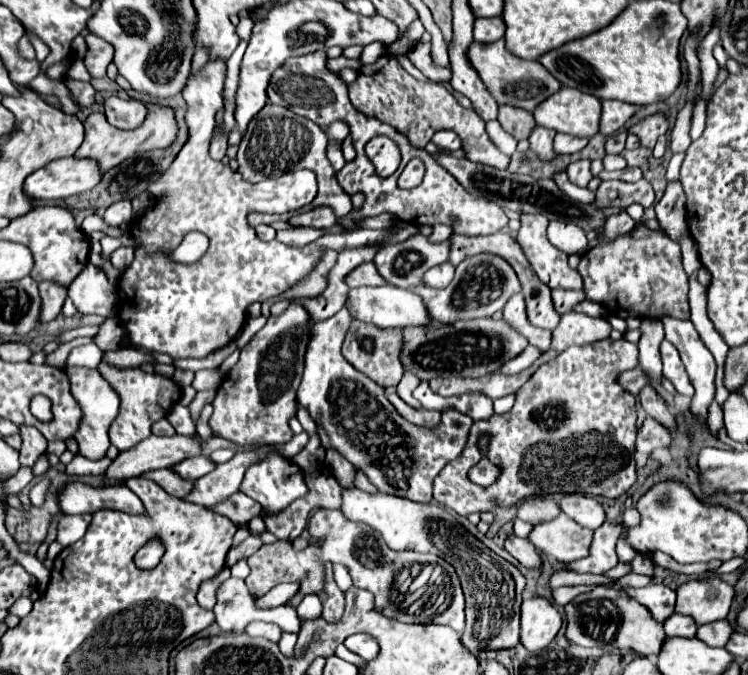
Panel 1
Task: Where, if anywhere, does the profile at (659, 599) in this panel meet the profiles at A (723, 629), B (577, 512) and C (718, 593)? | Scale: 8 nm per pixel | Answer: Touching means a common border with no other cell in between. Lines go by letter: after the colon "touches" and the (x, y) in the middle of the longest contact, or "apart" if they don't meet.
A: apart
B: apart
C: touches (675, 599)

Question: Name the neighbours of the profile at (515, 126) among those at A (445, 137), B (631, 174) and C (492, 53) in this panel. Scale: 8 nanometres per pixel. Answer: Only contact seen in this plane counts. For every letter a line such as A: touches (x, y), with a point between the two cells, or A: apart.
A: apart
B: apart
C: touches (517, 106)

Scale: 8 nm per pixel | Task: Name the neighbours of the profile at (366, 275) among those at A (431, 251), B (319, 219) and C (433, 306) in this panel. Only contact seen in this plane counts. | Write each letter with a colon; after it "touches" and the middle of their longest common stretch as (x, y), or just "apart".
A: touches (379, 272)
B: apart
C: apart

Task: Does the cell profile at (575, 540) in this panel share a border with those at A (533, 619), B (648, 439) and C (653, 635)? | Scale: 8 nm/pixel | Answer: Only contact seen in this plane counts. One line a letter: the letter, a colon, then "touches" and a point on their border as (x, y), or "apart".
A: apart
B: apart
C: apart

